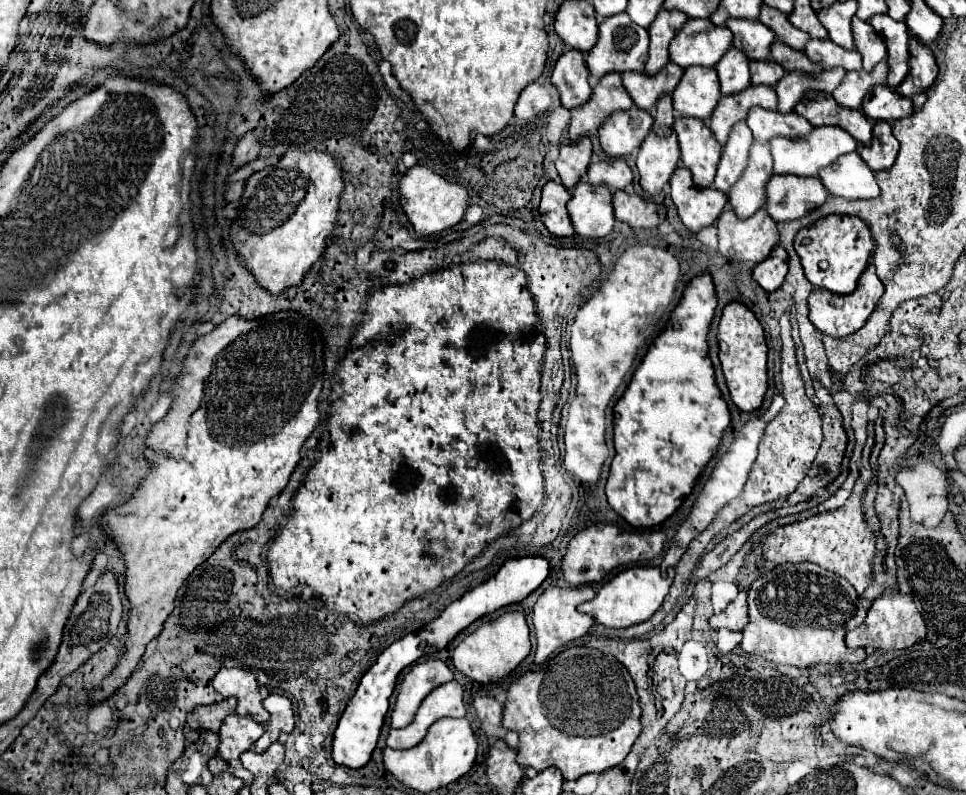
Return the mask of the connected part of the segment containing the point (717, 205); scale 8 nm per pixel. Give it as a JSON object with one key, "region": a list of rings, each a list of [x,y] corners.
{"region":[[[679,167],[671,177],[671,199],[679,211],[683,225],[691,233],[699,233],[703,227],[709,227],[721,215],[727,195],[707,187],[699,189],[691,181],[691,173],[685,167]]]}

